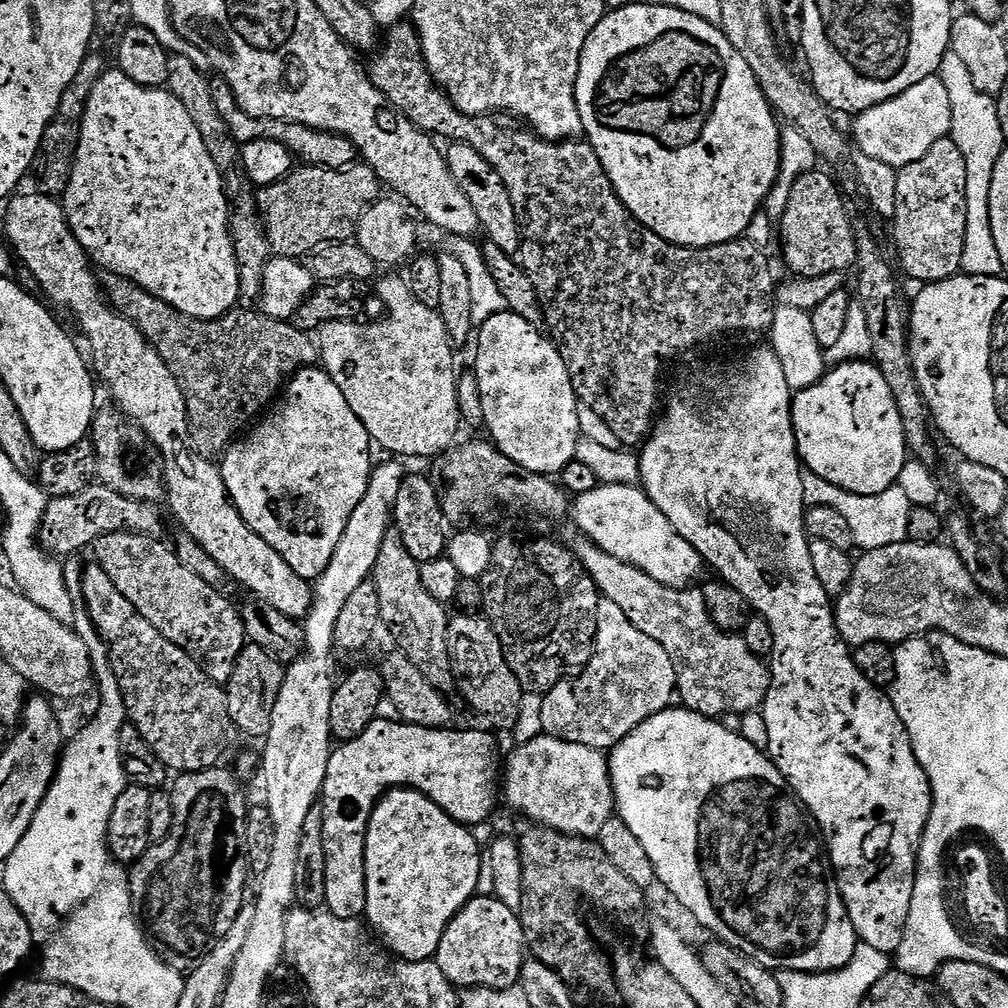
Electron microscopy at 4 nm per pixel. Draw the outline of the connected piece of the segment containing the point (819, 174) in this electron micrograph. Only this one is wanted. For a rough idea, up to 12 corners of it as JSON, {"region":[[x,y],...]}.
{"region":[[823,170],[802,174],[778,221],[796,278],[855,265],[850,212]]}

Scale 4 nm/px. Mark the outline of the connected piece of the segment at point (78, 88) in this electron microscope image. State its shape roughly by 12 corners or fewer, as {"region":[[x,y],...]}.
{"region":[[96,54],[66,86],[32,163],[35,191],[68,189],[90,90],[106,64]]}

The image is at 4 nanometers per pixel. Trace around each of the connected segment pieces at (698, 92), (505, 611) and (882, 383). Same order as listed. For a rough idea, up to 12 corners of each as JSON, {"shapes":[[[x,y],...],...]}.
{"shapes":[[[609,11],[587,143],[638,223],[747,233],[781,127],[720,27]],[[552,540],[493,543],[483,615],[521,689],[579,676],[602,597]],[[852,358],[792,397],[803,467],[856,495],[910,459],[875,364]]]}

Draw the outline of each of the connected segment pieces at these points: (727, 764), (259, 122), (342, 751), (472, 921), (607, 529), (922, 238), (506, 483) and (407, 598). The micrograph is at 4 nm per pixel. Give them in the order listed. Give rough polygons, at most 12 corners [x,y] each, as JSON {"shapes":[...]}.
{"shapes":[[[683,706],[608,756],[656,879],[769,970],[854,922],[767,751]],[[224,80],[214,106],[237,144],[278,142],[301,165],[345,171],[358,153],[347,136],[241,110]],[[373,720],[326,766],[323,907],[366,910],[376,802],[413,788],[462,825],[491,821],[488,732]],[[473,896],[434,957],[457,989],[506,990],[526,959],[517,909]],[[600,484],[575,497],[587,539],[686,588],[698,550],[644,489]],[[950,138],[897,171],[890,222],[912,280],[960,272],[966,162]],[[487,439],[431,461],[444,519],[529,512],[560,520],[570,496]],[[394,530],[371,583],[380,623],[422,678],[457,691],[449,609]]]}

